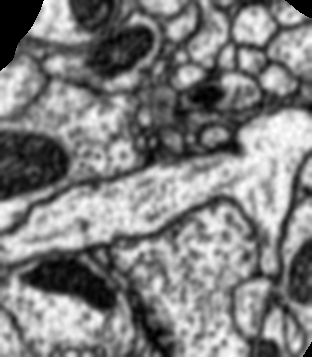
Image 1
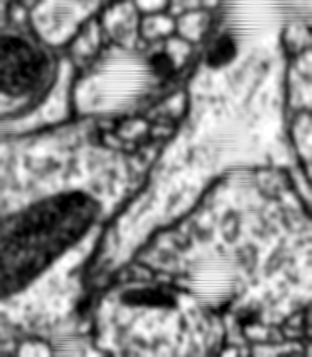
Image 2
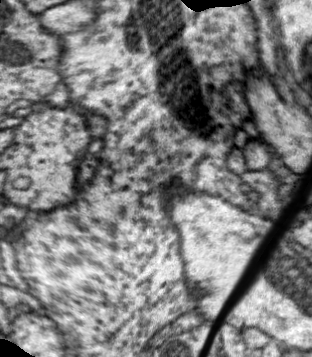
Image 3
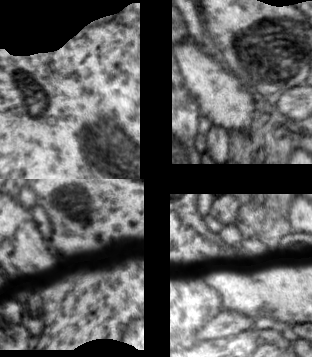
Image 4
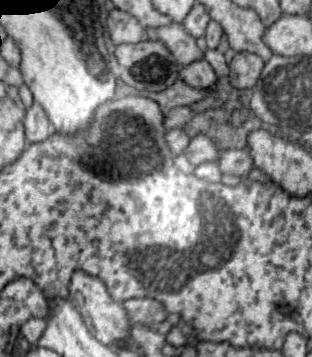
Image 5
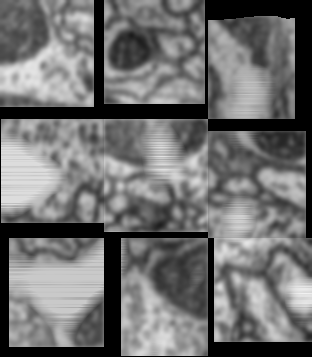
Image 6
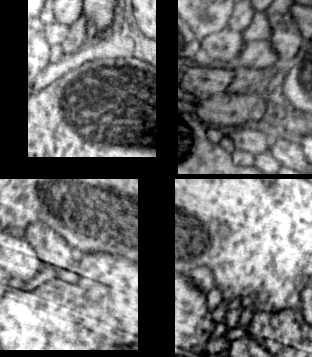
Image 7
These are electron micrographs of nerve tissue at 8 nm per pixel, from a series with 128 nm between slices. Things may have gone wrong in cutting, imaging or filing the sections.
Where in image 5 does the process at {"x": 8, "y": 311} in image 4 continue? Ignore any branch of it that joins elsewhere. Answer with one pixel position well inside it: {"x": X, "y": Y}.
{"x": 33, "y": 329}

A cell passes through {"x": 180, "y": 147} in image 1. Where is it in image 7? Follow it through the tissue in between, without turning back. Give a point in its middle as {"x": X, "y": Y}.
{"x": 286, "y": 154}

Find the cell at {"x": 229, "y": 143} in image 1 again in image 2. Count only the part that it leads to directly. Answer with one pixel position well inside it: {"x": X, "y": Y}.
{"x": 176, "y": 105}

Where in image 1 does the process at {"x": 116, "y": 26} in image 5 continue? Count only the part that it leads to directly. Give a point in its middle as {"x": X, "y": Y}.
{"x": 275, "y": 82}

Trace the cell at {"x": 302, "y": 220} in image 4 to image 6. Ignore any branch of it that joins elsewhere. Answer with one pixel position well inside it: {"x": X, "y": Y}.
{"x": 198, "y": 68}

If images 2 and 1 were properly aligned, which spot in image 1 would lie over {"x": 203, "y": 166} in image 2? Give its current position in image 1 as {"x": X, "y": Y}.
{"x": 197, "y": 193}

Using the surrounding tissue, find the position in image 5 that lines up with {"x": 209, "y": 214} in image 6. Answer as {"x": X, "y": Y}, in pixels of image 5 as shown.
{"x": 224, "y": 197}

